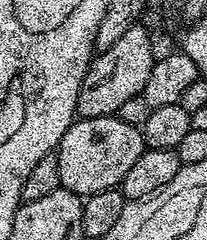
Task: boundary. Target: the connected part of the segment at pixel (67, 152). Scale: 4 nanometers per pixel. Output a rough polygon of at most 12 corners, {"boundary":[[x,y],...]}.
{"boundary":[[119,115],[77,118],[55,151],[60,187],[119,188],[144,153]]}

